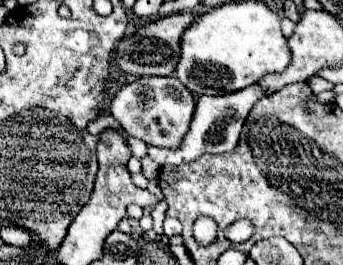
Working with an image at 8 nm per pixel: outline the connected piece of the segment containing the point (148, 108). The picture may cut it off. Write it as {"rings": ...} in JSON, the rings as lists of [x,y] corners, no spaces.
{"rings":[[[139,77],[137,81],[121,87],[109,103],[111,115],[127,135],[157,147],[177,147],[177,143],[181,143],[185,131],[189,131],[193,107],[193,95],[177,77]]]}

